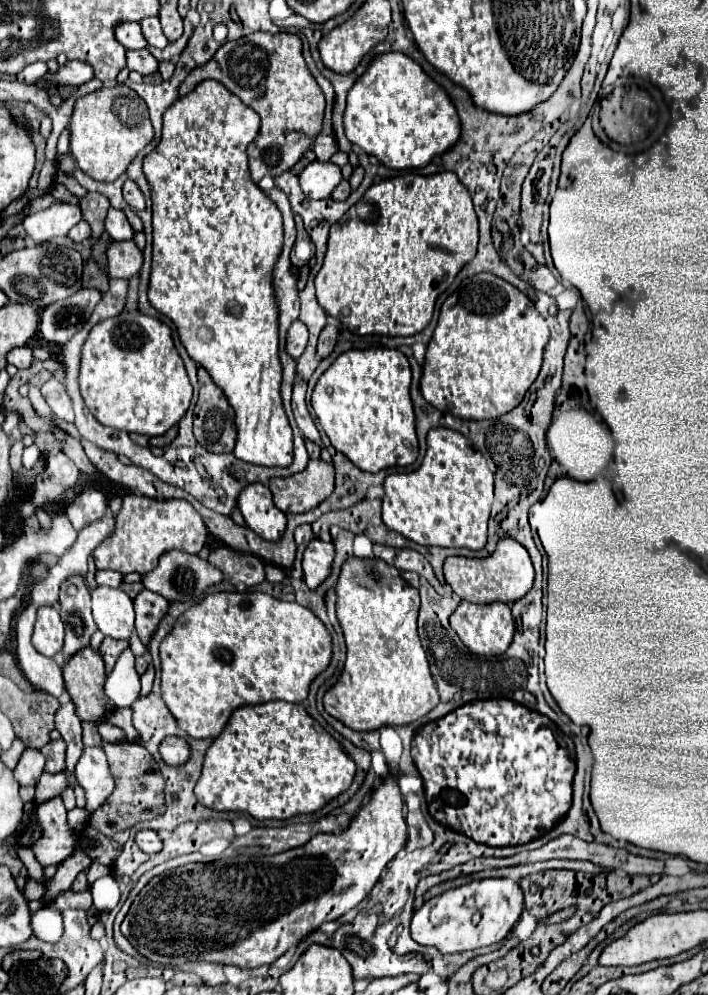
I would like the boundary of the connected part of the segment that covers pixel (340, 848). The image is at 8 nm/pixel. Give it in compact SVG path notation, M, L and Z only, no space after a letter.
M389 767L389 773L383 777L383 783L371 793L369 801L361 805L361 809L351 819L351 823L349 823L349 827L345 831L339 831L339 833L319 833L307 845L301 845L301 847L295 847L295 849L289 849L289 851L283 851L283 853L277 853L277 855L269 855L269 857L237 855L237 857L219 859L219 861L213 861L213 863L189 863L189 865L177 867L173 871L165 871L165 873L153 877L141 889L141 893L135 897L135 901L133 901L125 921L121 923L123 935L151 963L187 963L187 961L193 961L193 959L205 959L205 961L213 961L213 963L221 963L221 965L235 965L235 967L241 967L241 969L257 969L257 967L275 963L289 947L297 945L305 935L309 935L321 923L335 921L341 915L345 915L347 911L351 911L353 907L357 907L371 893L371 889L379 881L381 871L387 867L387 863L405 845L407 829L405 829L405 817L403 817L403 795L401 795L401 789L399 789L399 775L401 775L399 767Z

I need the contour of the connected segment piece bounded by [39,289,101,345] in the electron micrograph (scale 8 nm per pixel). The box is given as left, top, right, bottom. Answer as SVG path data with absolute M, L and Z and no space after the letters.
M79 289L71 297L55 305L49 305L47 309L41 311L39 333L49 343L61 345L69 341L91 317L99 299L101 299L101 293L97 289Z

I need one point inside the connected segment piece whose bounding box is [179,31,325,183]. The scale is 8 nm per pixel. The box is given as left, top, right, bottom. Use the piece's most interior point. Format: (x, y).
(267, 71)

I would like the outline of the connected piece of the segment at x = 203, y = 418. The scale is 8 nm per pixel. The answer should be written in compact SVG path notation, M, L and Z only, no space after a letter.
M197 369L199 377L199 401L195 405L193 433L199 445L211 449L213 453L231 453L237 441L237 427L233 409L223 393L207 373L207 369Z

